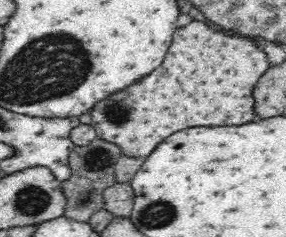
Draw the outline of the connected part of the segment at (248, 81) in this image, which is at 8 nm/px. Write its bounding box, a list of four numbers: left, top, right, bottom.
[91,21,268,158]

